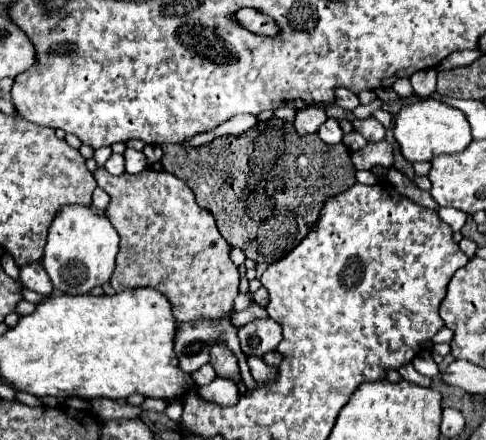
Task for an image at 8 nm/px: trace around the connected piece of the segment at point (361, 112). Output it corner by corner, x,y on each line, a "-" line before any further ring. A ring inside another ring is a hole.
375,99
375,101
369,105
359,105
352,113
357,119
365,119
372,115
374,111
377,111
377,109
381,109
381,105
383,105
383,103
381,103
379,99

